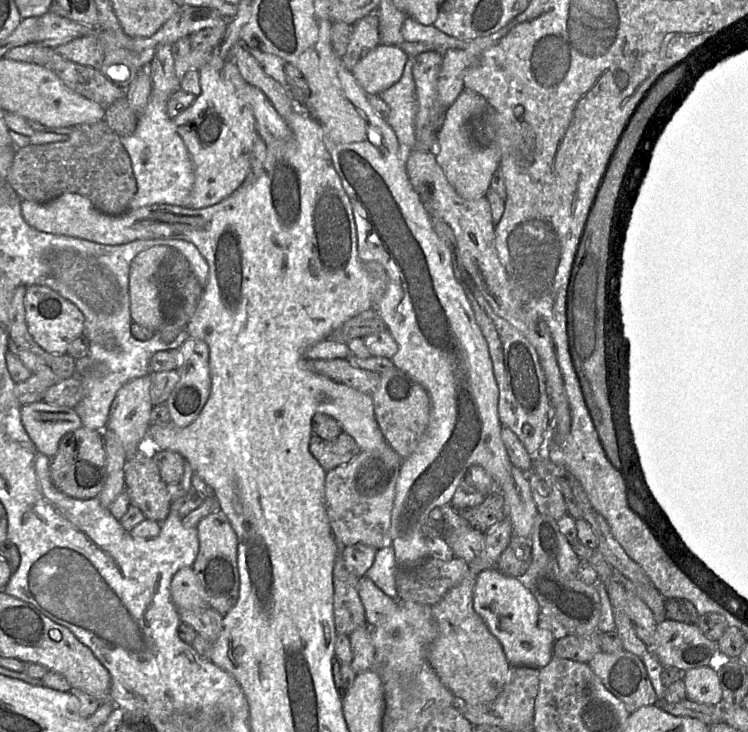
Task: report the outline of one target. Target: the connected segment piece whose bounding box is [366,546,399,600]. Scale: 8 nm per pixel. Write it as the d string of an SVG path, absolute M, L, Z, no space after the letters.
M392 546L377 550L374 562L366 576L389 597L399 600L395 582L398 570Z

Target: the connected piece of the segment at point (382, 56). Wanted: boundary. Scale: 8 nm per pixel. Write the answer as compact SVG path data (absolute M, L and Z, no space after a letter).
M380 44L361 58L351 73L368 95L379 94L399 81L406 61L400 46Z

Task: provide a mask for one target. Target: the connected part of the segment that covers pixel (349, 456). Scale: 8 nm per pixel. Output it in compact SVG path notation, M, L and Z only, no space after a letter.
M344 431L331 440L312 434L309 450L327 472L348 463L360 452L356 441Z

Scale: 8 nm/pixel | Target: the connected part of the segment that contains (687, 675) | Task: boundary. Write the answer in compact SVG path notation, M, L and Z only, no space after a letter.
M710 665L685 671L682 680L689 700L705 705L717 705L722 701L719 678Z

